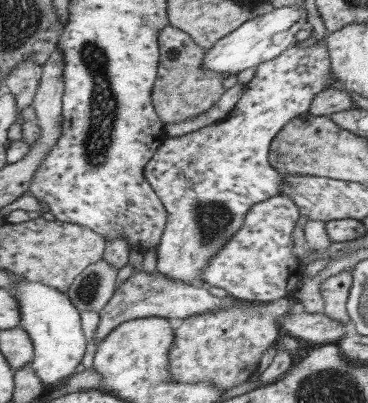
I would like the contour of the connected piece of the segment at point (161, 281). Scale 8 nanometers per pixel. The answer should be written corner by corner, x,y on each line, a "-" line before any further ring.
144,271
137,272
117,288
109,303
101,310
101,324
95,333
95,342
97,345
101,344
119,324
133,318
159,316
178,322
185,318
191,318
191,316
197,316
197,314
217,312
221,308
229,308
229,306
241,304
241,302
241,299
235,299
229,295
222,298
213,296
208,289
167,278
161,272
155,271
152,274
147,274

